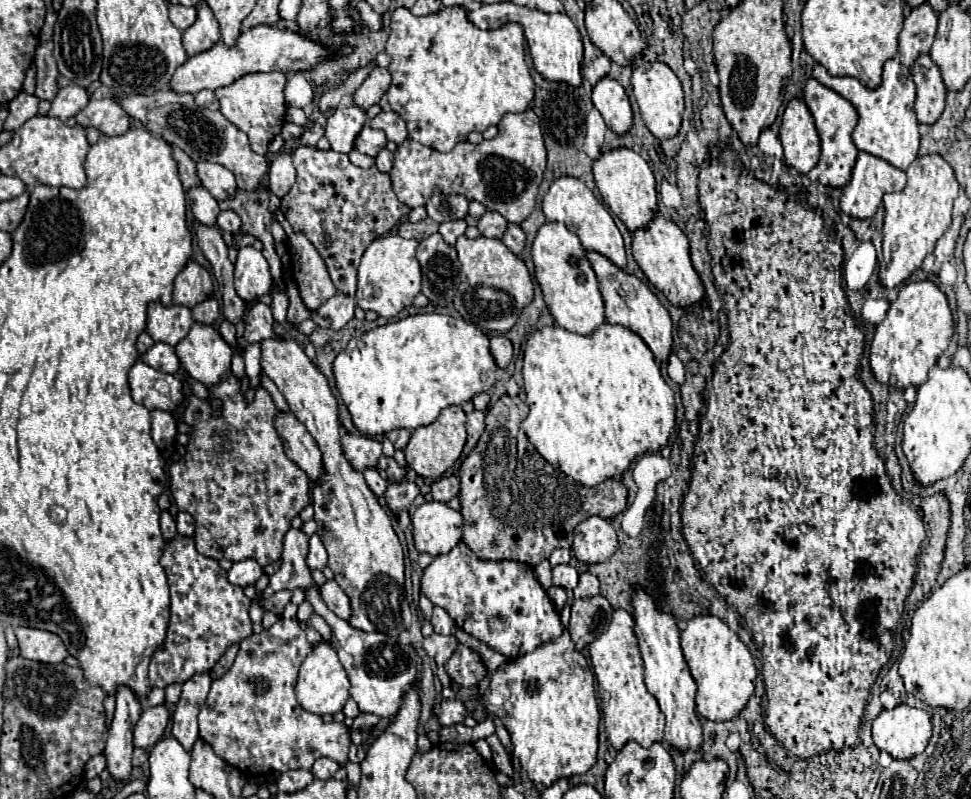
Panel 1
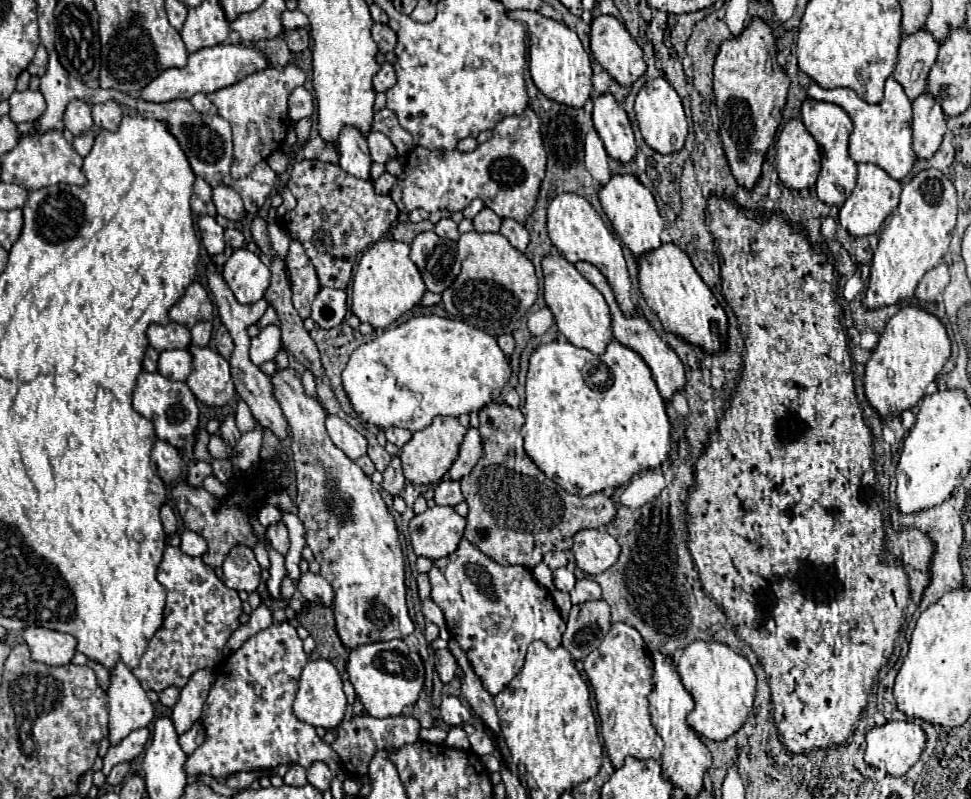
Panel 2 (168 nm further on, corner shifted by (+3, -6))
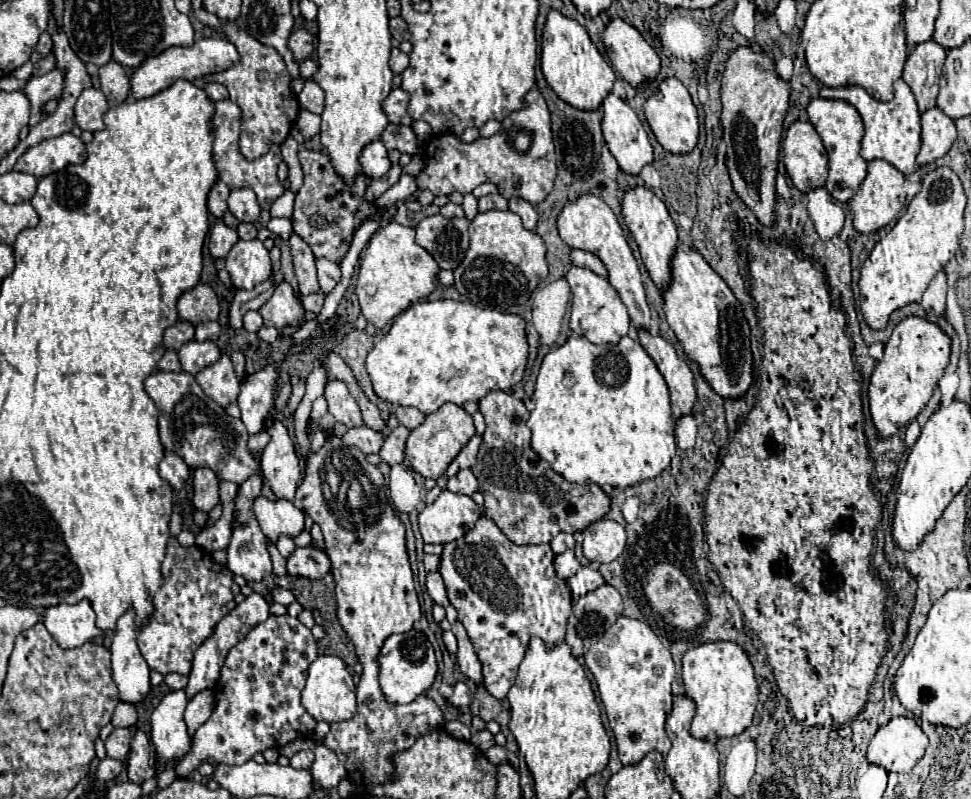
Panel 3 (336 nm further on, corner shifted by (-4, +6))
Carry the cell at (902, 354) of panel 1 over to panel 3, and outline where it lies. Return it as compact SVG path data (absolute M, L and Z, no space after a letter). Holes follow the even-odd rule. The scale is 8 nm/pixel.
M904 317L892 331L882 359L876 363L872 381L868 387L870 415L882 437L896 435L900 427L908 425L924 409L938 379L944 375L950 361L952 339L944 329L922 317Z

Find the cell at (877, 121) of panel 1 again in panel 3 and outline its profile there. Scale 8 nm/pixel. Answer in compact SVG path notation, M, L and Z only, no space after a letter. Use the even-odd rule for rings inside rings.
M894 81L894 99L892 101L878 101L872 95L866 93L860 85L848 85L848 87L822 87L820 97L824 99L842 99L850 105L854 105L864 121L864 137L862 137L862 157L866 161L872 159L884 159L890 165L894 165L904 175L910 175L916 169L916 155L921 146L921 114L914 99L914 93L910 87L902 81Z

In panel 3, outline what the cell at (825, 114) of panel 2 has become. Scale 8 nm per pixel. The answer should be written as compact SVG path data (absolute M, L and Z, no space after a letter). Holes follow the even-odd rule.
M812 99L808 105L808 119L820 133L824 147L828 151L828 179L826 179L826 191L836 201L850 201L854 193L858 191L860 183L866 177L866 161L860 155L860 141L864 135L862 119L856 107L852 107L846 101L840 99Z

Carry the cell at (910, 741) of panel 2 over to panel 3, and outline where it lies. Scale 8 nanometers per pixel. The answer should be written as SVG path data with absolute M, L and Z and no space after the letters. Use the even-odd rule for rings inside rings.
M894 717L872 737L868 761L886 771L910 771L924 755L928 737L912 717Z

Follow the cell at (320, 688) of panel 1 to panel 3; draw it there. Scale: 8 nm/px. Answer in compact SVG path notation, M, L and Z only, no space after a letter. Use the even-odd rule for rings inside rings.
M320 655L310 667L306 687L302 691L302 705L316 721L346 721L356 713L356 685L344 661L336 655Z

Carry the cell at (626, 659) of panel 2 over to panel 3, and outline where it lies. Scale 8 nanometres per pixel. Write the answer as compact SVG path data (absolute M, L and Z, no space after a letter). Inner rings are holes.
M618 617L602 639L588 649L584 659L598 683L620 761L624 765L638 763L652 749L666 755L672 745L664 731L664 721L672 709L672 684L676 669L670 651L660 643L654 631L644 621Z

